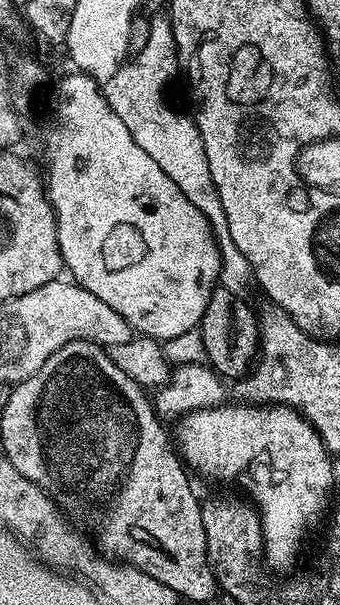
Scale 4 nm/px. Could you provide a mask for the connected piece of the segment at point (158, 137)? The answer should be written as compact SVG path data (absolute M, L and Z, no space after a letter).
M155 16L149 18L150 36L148 43L141 54L126 60L111 76L103 83L103 93L109 107L116 112L119 120L127 124L127 132L175 180L175 188L207 216L211 232L217 241L219 248L219 260L221 271L217 277L218 283L227 292L235 292L235 296L245 298L249 289L254 289L255 279L251 264L247 264L247 256L239 252L235 240L231 240L231 228L227 228L227 212L223 212L223 200L219 200L219 192L215 188L215 180L211 180L211 168L207 168L207 152L203 152L203 140L199 136L199 128L194 124L192 117L184 109L176 110L169 103L169 85L179 78L179 59L177 45L173 35L173 25L168 17Z

